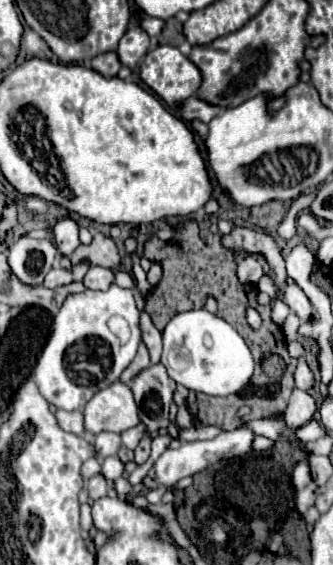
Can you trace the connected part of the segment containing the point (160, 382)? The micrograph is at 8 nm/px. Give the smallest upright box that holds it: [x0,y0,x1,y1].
[132,363,176,433]

